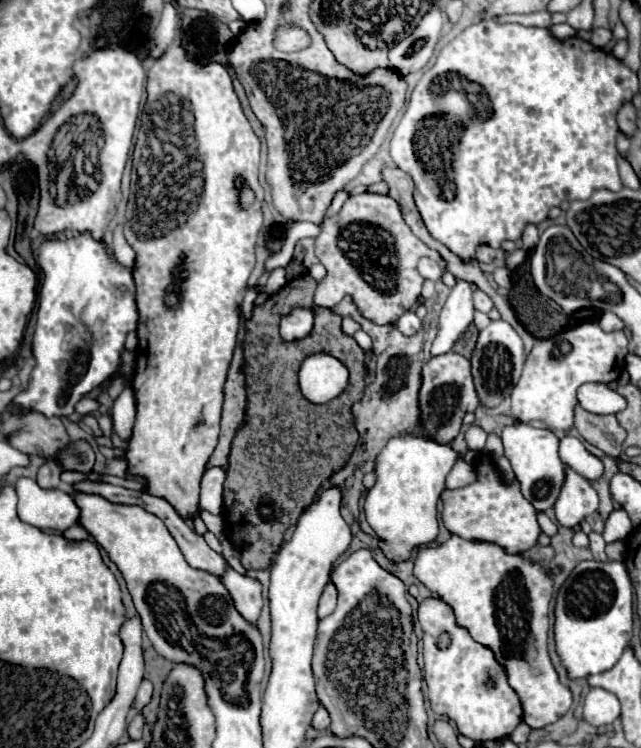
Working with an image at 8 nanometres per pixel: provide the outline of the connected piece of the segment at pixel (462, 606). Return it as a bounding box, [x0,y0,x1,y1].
[413,535,573,729]

